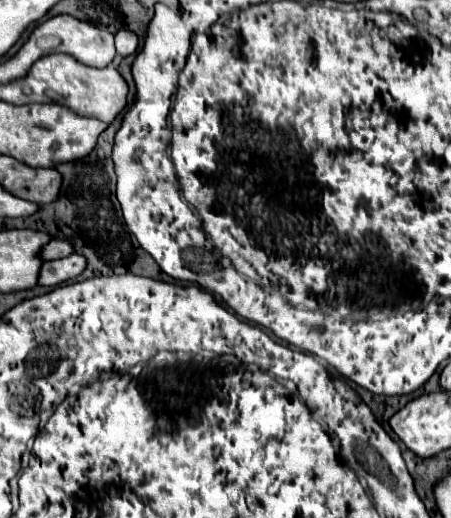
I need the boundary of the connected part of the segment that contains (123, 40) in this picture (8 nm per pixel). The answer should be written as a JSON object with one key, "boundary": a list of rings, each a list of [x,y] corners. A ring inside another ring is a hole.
{"boundary":[[[120,29],[116,33],[116,51],[126,57],[126,55],[136,53],[136,49],[138,49],[138,35],[128,29]]]}

